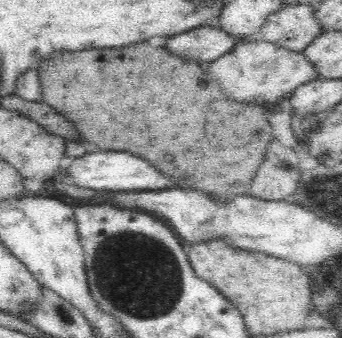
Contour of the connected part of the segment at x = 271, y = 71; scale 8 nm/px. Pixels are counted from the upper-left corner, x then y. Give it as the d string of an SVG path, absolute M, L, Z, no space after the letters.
M265 40L239 42L225 55L210 62L208 69L211 71L210 74L217 79L223 93L241 103L251 103L256 100L265 104L282 102L298 85L318 78L317 70L302 51L289 51Z

